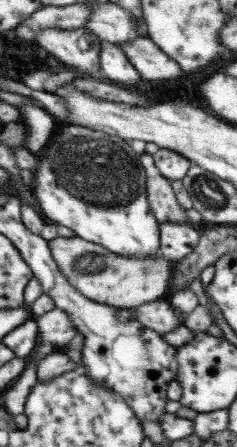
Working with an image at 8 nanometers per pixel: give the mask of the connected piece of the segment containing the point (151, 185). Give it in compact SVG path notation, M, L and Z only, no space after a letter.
M160 174L147 177L145 188L149 210L158 223L184 223L192 226L186 210L176 202L169 180Z

